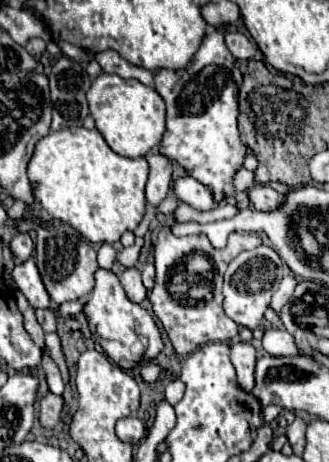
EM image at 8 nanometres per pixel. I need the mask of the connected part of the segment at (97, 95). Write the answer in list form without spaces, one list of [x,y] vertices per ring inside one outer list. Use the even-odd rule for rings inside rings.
[[[100,73],[90,85],[88,93],[90,115],[96,121],[96,129],[102,133],[112,151],[124,157],[144,157],[152,147],[162,141],[164,135],[164,101],[148,85],[136,79],[122,79],[118,75]]]

